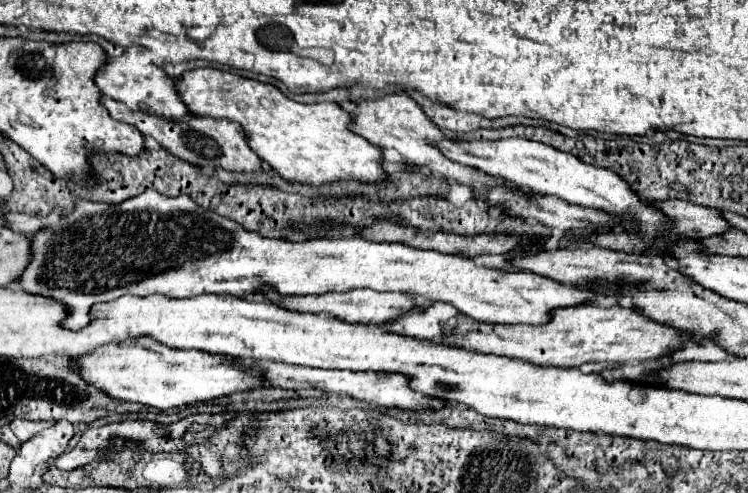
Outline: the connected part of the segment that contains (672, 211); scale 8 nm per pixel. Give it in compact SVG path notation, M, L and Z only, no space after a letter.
M683 200L671 202L655 202L659 210L667 214L667 218L675 220L675 234L683 234L689 238L707 238L713 234L721 234L729 230L729 224L721 218L721 210L697 206Z

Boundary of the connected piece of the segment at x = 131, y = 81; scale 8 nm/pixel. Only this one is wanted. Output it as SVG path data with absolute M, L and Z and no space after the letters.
M127 48L121 56L109 58L105 66L97 70L95 86L99 86L99 90L105 96L127 104L131 110L143 110L171 120L179 120L189 114L187 106L181 102L181 98L175 92L175 80L165 76L165 72L159 66L155 66L149 60L149 56L143 54L141 48Z

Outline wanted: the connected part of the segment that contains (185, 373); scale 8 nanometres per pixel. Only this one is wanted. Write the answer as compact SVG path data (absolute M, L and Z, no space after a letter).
M135 338L135 342L119 342L119 344L107 344L101 348L95 348L91 354L83 354L79 358L71 360L79 376L95 386L99 392L119 400L119 402L139 402L157 410L169 410L169 408L179 408L187 404L197 404L205 400L213 400L219 396L227 396L233 392L243 392L243 390L253 390L263 386L263 374L249 372L249 370L239 370L233 368L233 364L225 356L217 354L205 354L201 350L171 350L169 346L163 346L161 342L153 342L153 338Z

